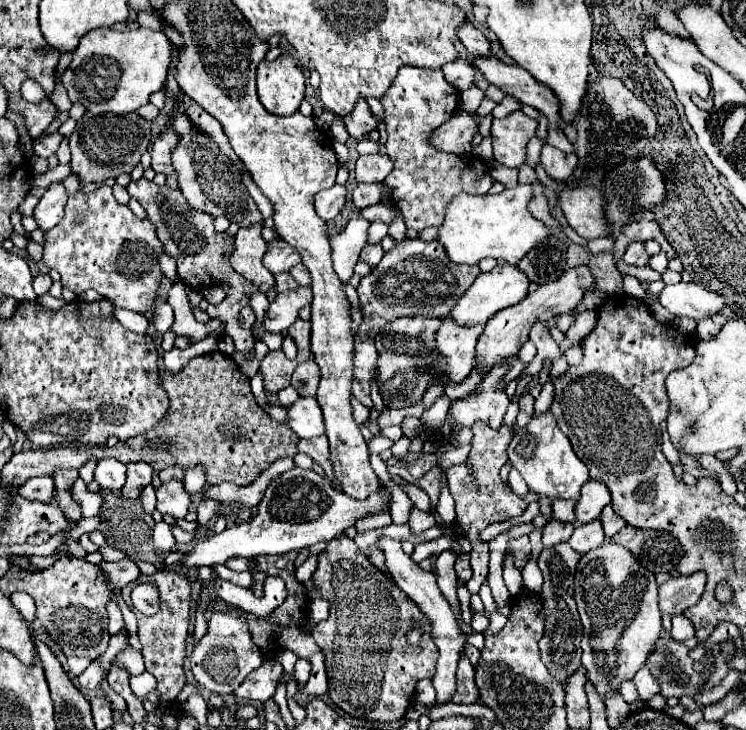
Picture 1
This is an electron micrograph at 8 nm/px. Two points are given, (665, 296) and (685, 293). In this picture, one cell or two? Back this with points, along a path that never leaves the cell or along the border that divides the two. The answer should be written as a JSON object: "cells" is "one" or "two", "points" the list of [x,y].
{"cells":"one","points":[[675,296]]}

